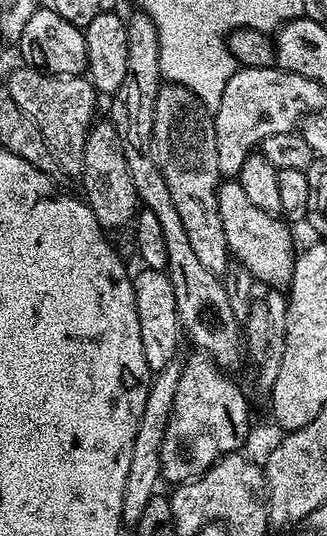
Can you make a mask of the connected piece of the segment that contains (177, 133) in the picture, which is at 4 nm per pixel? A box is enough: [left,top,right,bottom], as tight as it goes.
[151,83,230,277]

